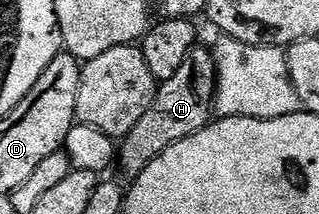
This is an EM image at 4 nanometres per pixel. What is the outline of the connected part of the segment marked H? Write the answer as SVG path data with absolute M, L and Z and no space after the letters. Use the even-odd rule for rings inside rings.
M195 48L189 54L189 58L171 76L171 80L160 83L157 95L147 108L143 120L131 128L131 132L125 135L119 146L119 170L135 180L151 164L151 160L158 158L171 144L179 144L179 140L187 140L195 132L199 132L204 126L209 125L215 118L215 103L217 101L217 59L214 51Z

